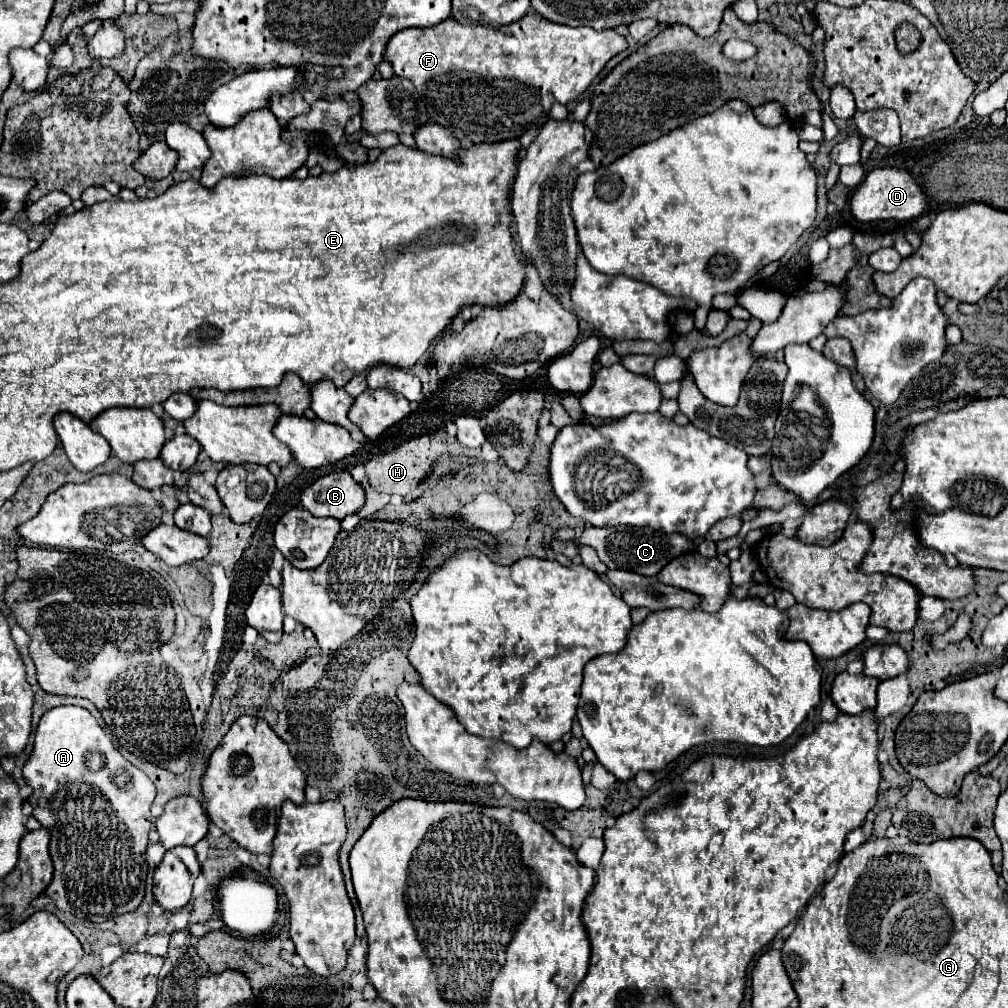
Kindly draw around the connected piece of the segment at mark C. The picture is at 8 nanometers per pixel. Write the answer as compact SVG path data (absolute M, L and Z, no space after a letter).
M587 527L577 541L565 543L563 545L563 555L573 559L577 553L577 545L589 545L597 551L599 559L609 567L609 569L623 569L623 571L633 571L645 577L653 577L667 565L671 559L679 557L679 553L687 553L693 549L693 543L683 537L683 535L667 535L663 531L653 531L653 529L635 529L635 527Z

